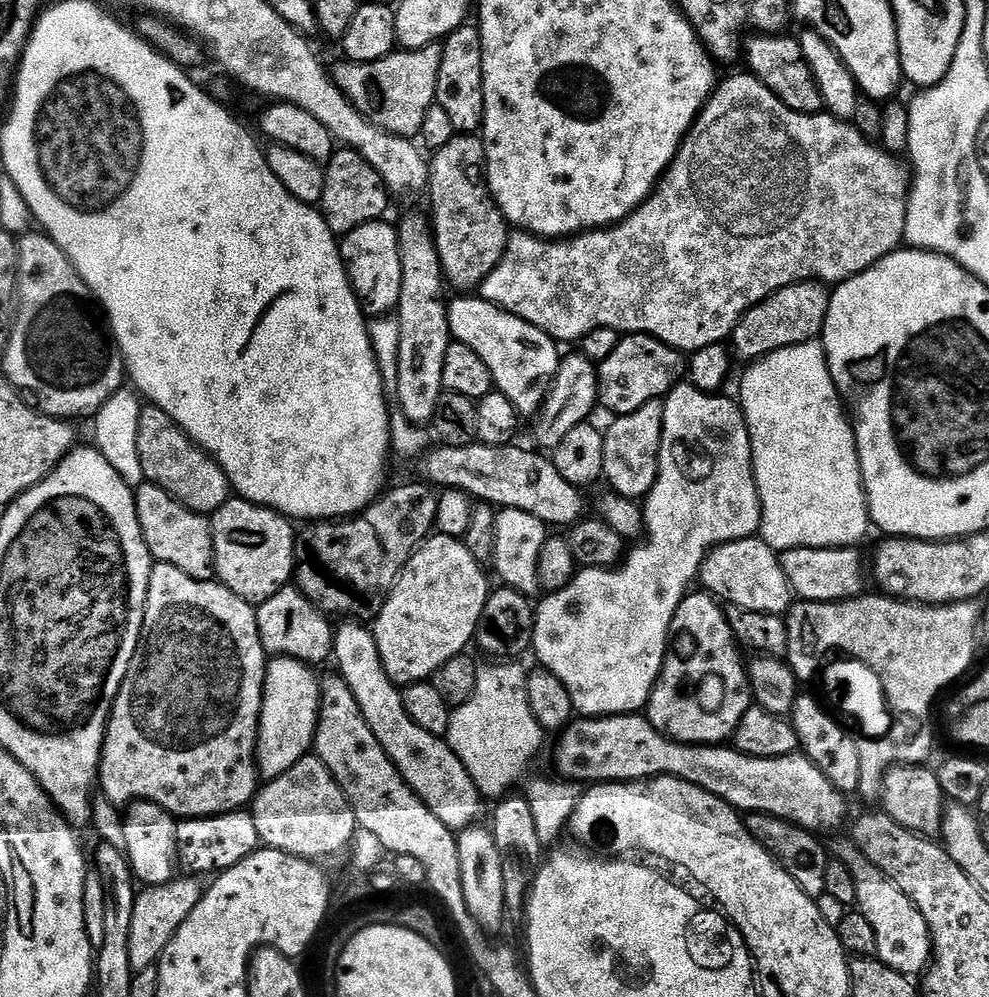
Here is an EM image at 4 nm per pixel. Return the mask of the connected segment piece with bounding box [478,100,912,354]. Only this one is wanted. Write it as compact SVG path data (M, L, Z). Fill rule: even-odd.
M740 100L736 104L730 102L728 108L720 108L714 120L710 116L712 112L706 114L705 109L701 110L699 118L688 131L688 137L681 142L674 162L643 206L619 224L613 224L611 228L598 228L571 238L546 240L533 236L530 232L513 231L508 238L507 252L500 260L500 265L480 285L479 295L502 310L530 322L530 326L538 326L538 330L557 342L578 342L583 336L590 334L590 330L598 330L598 326L610 326L621 334L653 336L662 343L677 348L679 352L691 354L711 344L724 344L736 329L737 322L770 294L807 280L815 280L825 286L841 284L844 280L862 274L867 268L872 268L883 256L888 256L901 247L912 177L909 169L905 165L903 168L895 155L891 155L879 143L871 144L855 128L855 123L838 120L827 114L788 114L778 103L774 110L764 110L760 108L760 104L740 106Z

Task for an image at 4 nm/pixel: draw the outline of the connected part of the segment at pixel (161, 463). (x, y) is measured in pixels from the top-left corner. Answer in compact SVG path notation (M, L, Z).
M144 406L138 418L138 458L147 483L166 490L182 506L211 517L233 495L232 483L214 457L202 451L161 408Z

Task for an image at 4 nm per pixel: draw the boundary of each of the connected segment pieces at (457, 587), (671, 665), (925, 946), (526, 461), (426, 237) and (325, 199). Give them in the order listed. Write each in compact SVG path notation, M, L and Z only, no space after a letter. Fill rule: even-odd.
M433 534L413 552L402 574L388 596L387 602L374 621L378 642L378 654L382 654L382 666L397 686L407 686L431 681L436 672L450 658L461 655L467 644L471 645L480 629L482 610L490 591L485 565L474 558L463 539Z
M703 590L689 591L670 622L668 653L646 709L650 723L677 744L720 746L731 741L746 710L754 707L743 654L721 601Z
M844 838L844 841L834 848L835 859L846 862L850 874L854 874L854 886L858 889L858 898L855 907L870 922L870 927L874 929L874 939L878 941L875 959L881 960L890 970L898 970L898 974L909 978L916 978L927 969L932 959L932 935L928 929L926 918L894 886L894 882L862 850L851 838Z
M479 442L461 448L448 445L433 447L422 456L423 479L440 490L457 488L469 498L495 505L497 509L526 510L526 514L534 514L534 518L546 525L557 524L560 530L585 519L584 496L580 493L583 491L566 482L547 455L516 447L495 448Z
M408 216L398 224L398 231L402 258L402 298L398 309L402 330L402 347L398 349L398 406L410 422L428 426L433 423L438 400L444 392L442 366L446 366L446 350L454 343L448 325L449 301L443 300L446 281L430 231L429 217Z
M347 146L333 151L324 173L326 174L326 190L322 190L322 198L318 205L324 221L330 230L342 238L350 230L362 226L366 222L374 222L385 215L390 199L389 187L384 184L378 171L362 156Z

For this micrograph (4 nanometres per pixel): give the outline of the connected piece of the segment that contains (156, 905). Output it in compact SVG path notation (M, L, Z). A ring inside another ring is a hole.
M177 878L162 886L145 887L134 902L134 922L130 925L130 966L133 973L153 967L168 943L174 938L178 926L190 918L190 910L198 906L202 884L196 878Z

